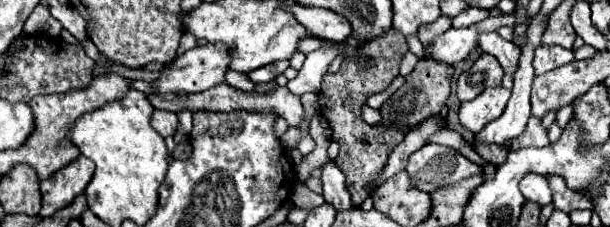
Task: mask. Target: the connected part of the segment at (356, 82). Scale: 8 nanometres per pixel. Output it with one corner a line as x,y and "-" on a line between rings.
389,29
383,37
377,37
375,41
367,41
359,47
359,53
373,61
373,65
367,65
367,69
359,69
355,61
343,61
341,69
337,73
327,73
321,83
319,91
319,113
327,119
329,129
331,129
331,139
341,145
339,157
335,159
335,165
345,173
347,177
347,189
353,197
355,207
359,207
367,197
371,197
371,191
365,189
365,185
379,175
379,171
385,167
389,153
393,147
403,141
403,133
397,129
383,129
383,127
371,127
363,121
361,109
365,101
375,95
385,91
391,81
399,75
399,63
403,55
407,53
407,41
403,33
397,29

